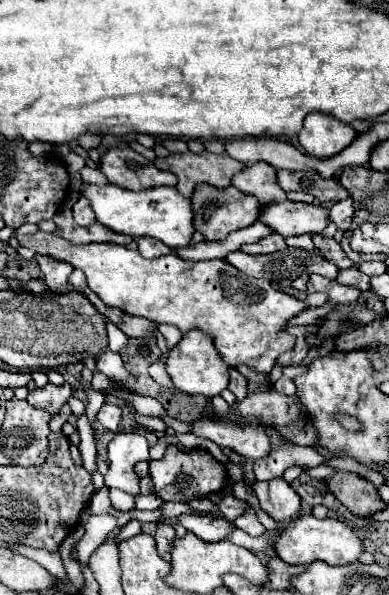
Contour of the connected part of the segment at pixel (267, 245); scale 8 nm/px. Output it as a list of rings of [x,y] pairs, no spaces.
[[[271,233],[269,237],[257,241],[257,243],[251,243],[251,245],[243,245],[241,251],[245,253],[253,253],[253,255],[265,255],[265,253],[275,253],[275,251],[281,251],[285,249],[287,243],[285,243],[285,237],[281,237],[279,233]]]

